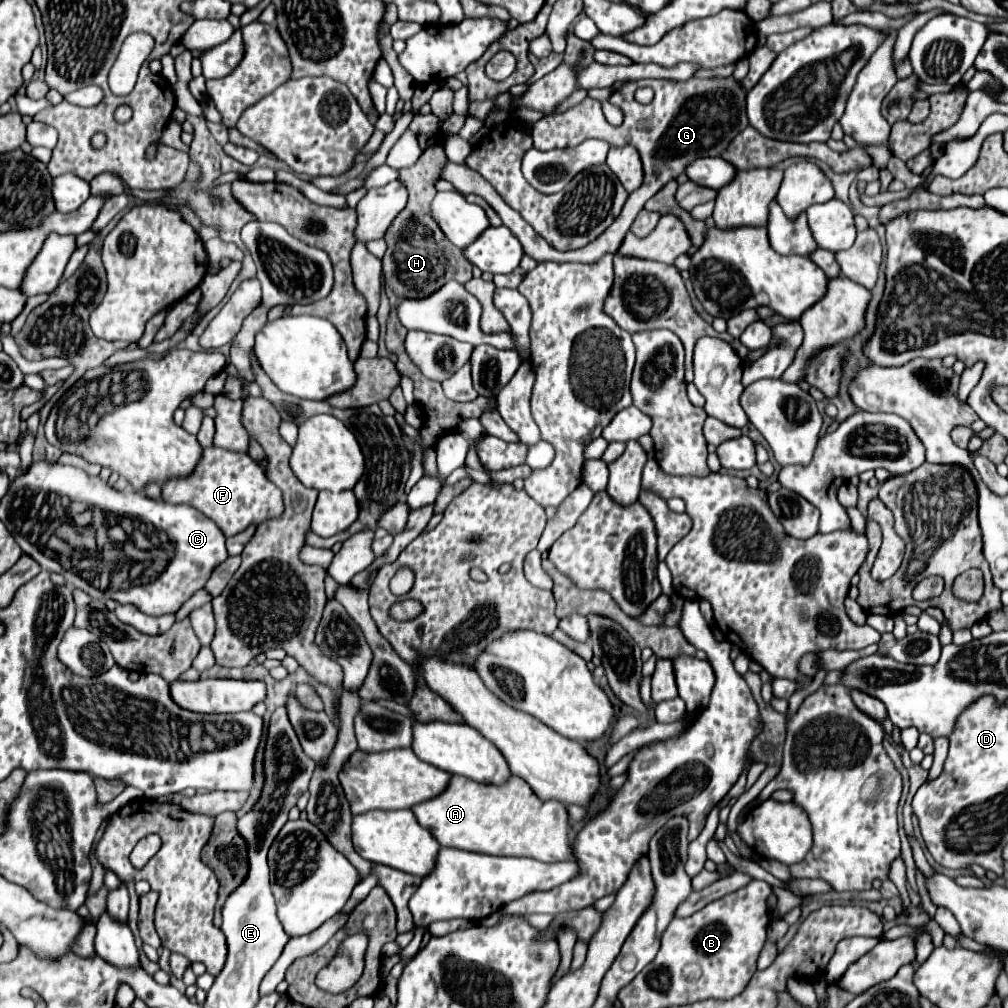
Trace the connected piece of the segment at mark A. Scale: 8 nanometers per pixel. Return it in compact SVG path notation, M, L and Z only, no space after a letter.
M455 775L437 799L415 805L413 813L417 815L417 821L433 833L441 847L485 855L531 857L537 861L573 859L567 807L557 801L541 801L521 777L511 777L505 785L485 785Z

